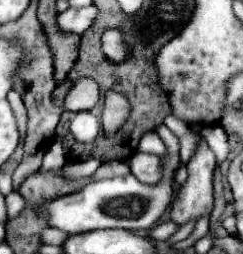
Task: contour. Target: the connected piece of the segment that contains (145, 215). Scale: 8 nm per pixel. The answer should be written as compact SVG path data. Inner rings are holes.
M165 125L157 127L157 133L167 147L167 153L161 157L163 173L161 173L161 181L157 185L145 185L145 183L137 183L137 181L125 183L125 177L93 181L77 193L71 193L71 195L65 195L65 197L51 201L47 205L49 225L63 229L71 235L87 233L87 231L95 231L95 229L113 229L113 227L151 229L161 219L165 209L171 205L173 173L179 167L179 141L177 141L177 137Z

